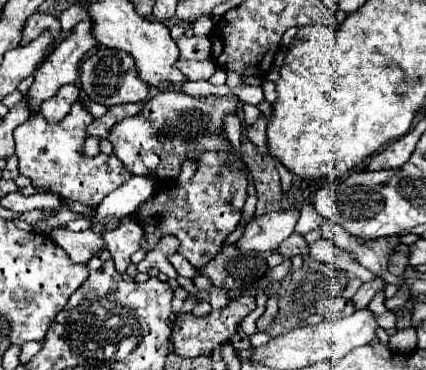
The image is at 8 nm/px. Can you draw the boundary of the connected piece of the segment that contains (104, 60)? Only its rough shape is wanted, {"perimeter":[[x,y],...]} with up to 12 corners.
{"perimeter":[[98,45],[80,65],[82,91],[112,107],[140,103],[132,55]]}

